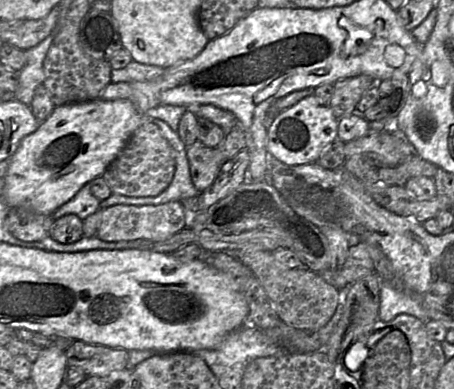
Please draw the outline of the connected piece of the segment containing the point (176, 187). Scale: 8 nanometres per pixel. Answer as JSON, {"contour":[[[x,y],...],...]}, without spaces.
{"contour":[[[144,115],[144,120],[153,122],[160,130],[162,136],[169,142],[175,157],[175,174],[170,185],[155,197],[127,197],[118,194],[111,194],[107,199],[100,201],[100,209],[114,205],[159,205],[171,201],[180,201],[184,204],[195,202],[200,192],[191,180],[189,162],[186,154],[186,146],[181,141],[177,131],[157,118]]]}

